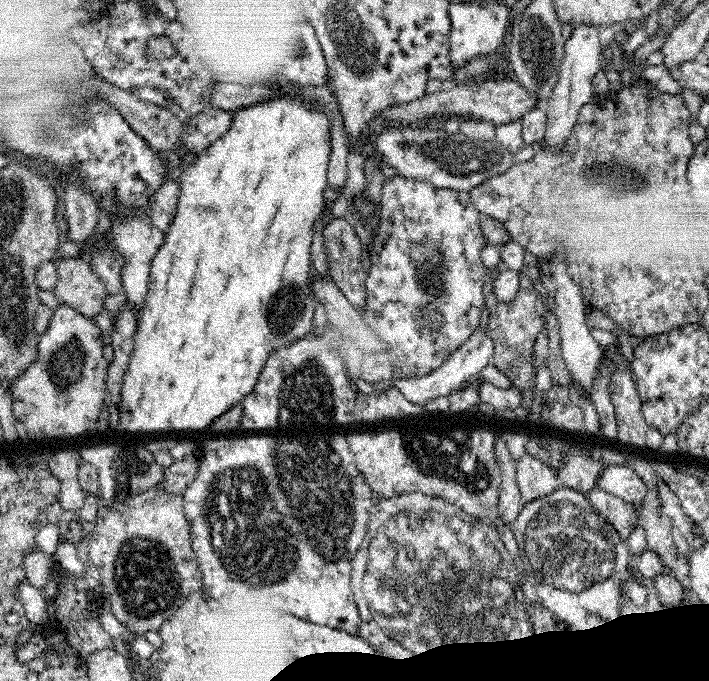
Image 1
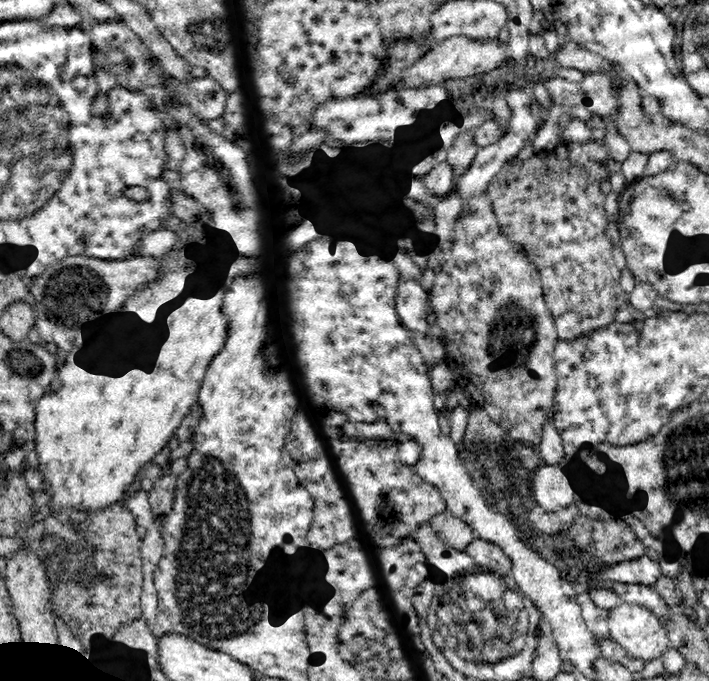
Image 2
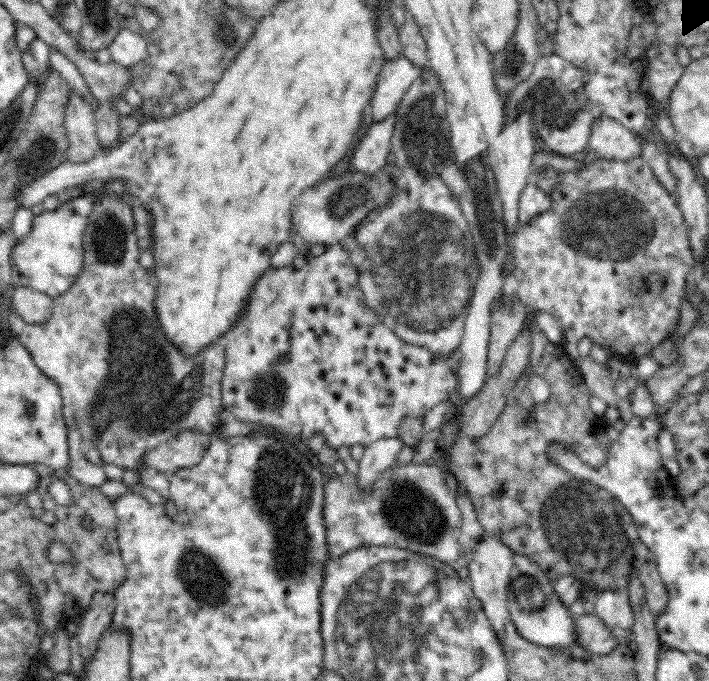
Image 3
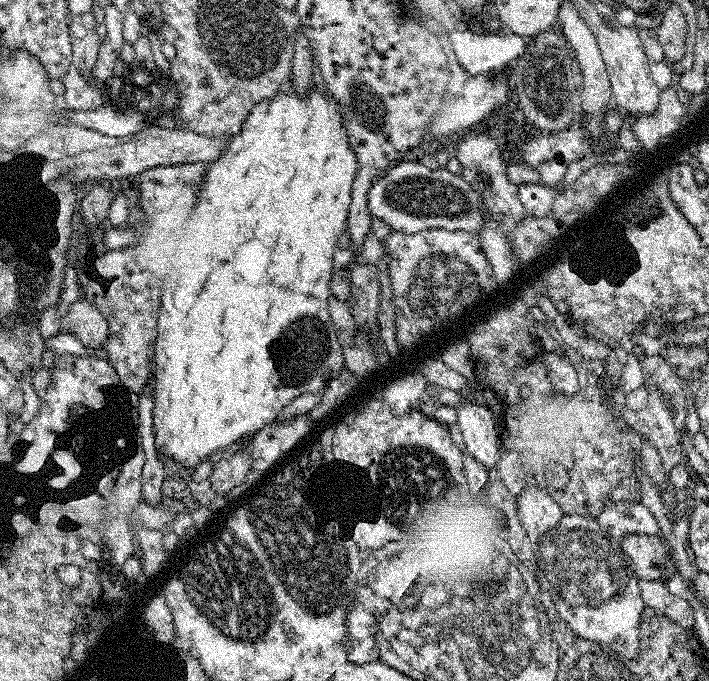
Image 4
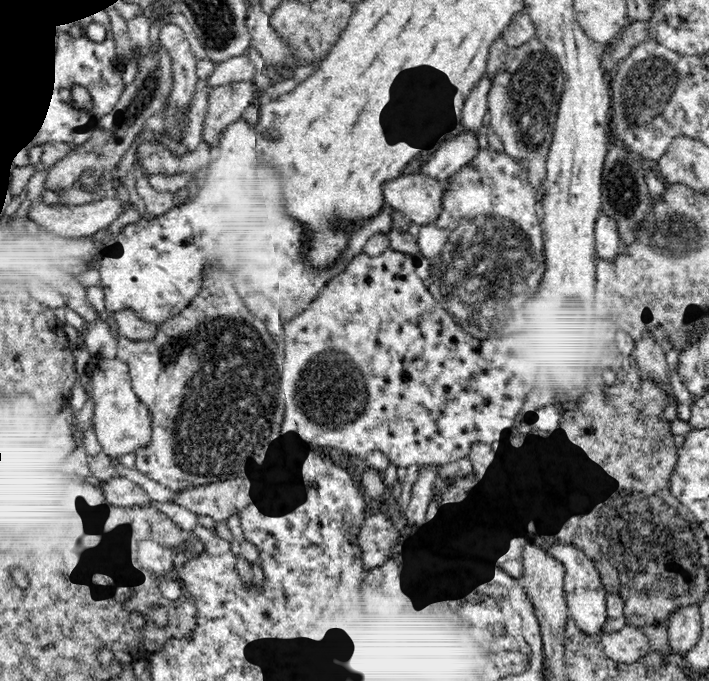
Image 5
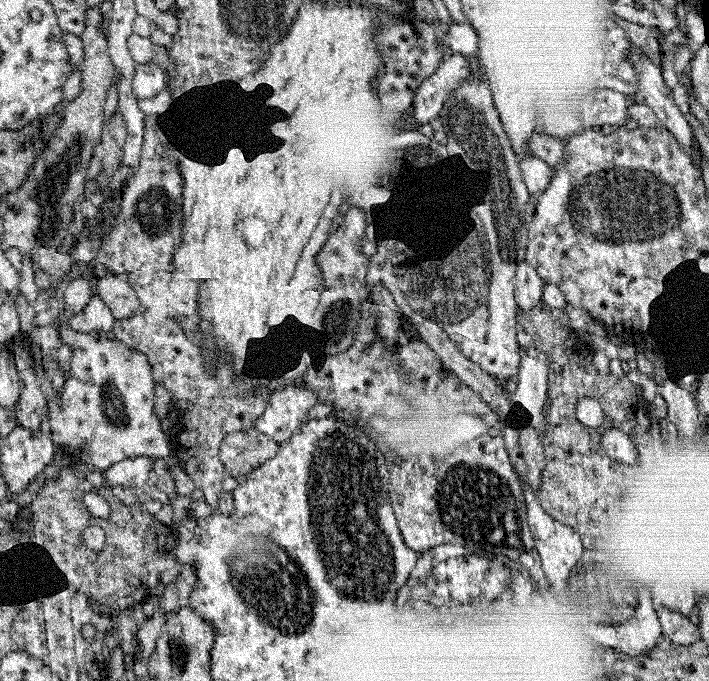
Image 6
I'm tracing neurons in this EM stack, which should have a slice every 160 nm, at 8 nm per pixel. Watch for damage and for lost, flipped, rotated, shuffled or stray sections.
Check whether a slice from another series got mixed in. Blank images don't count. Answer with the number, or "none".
none

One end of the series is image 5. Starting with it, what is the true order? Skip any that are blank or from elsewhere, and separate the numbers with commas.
5, 3, 6, 4, 1, 2

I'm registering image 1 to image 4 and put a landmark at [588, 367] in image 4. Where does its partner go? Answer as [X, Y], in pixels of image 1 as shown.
[607, 354]

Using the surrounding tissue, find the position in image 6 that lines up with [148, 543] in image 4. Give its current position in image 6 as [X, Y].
[170, 508]

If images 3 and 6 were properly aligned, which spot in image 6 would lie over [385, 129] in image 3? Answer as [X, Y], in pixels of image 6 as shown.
[428, 100]

